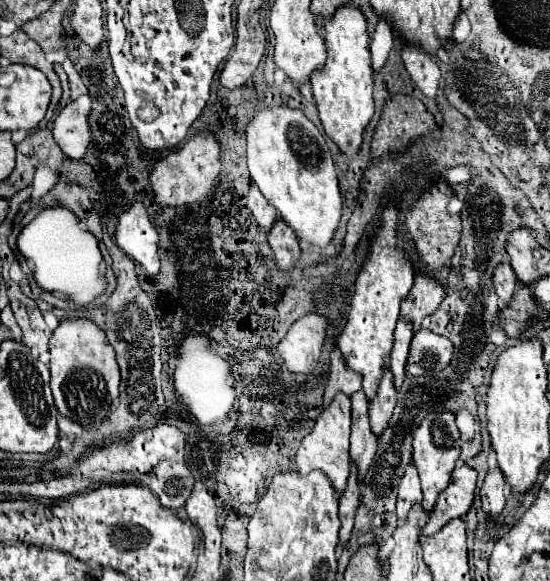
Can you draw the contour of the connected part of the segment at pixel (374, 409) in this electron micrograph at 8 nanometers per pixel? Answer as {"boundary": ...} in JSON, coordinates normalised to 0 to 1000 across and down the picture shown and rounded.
{"boundary":[[[700,632],[700,639],[696,639],[696,652],[693,652],[693,659],[689,659],[689,673],[685,673],[682,687],[671,694],[675,742],[678,742],[685,752],[693,752],[693,749],[696,749],[696,742],[704,738],[704,731],[707,731],[707,721],[711,721],[711,714],[715,714],[718,697],[722,697],[722,673],[718,673],[718,666],[715,666],[715,659],[711,659],[711,642],[707,642],[707,639],[704,639],[704,632]]]}

